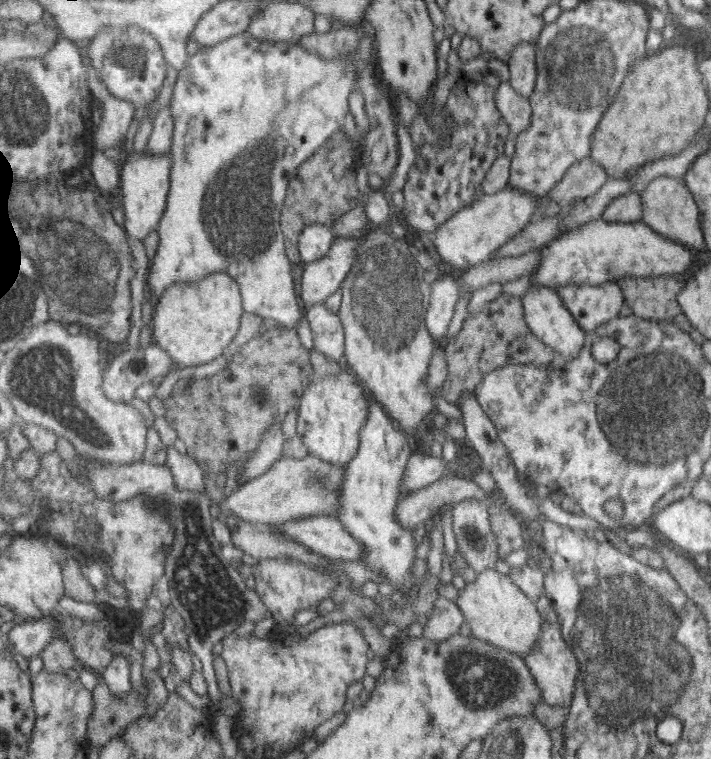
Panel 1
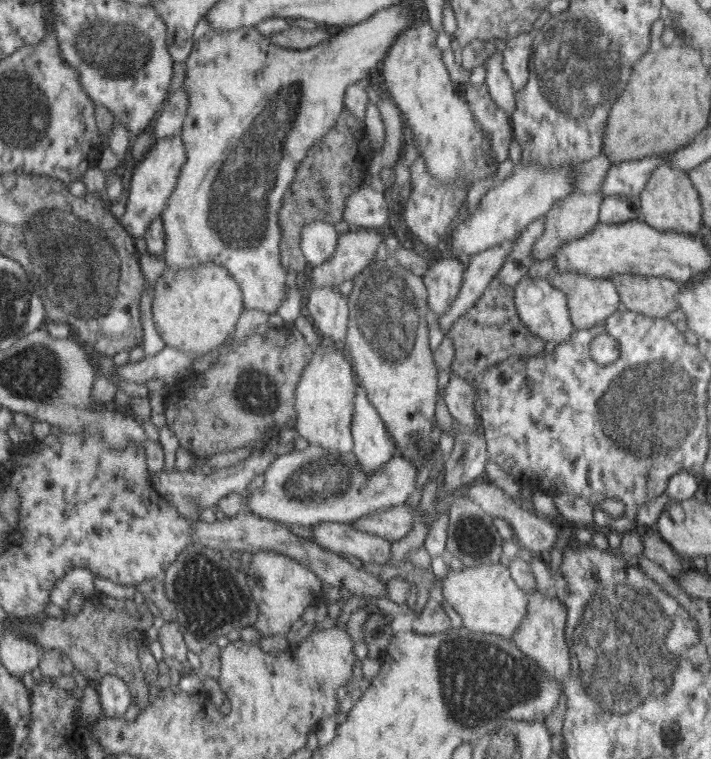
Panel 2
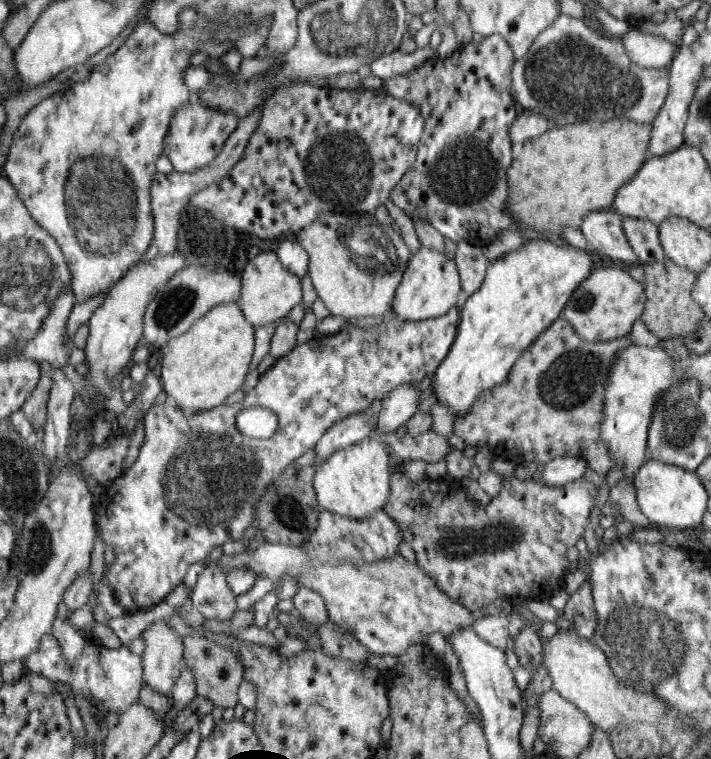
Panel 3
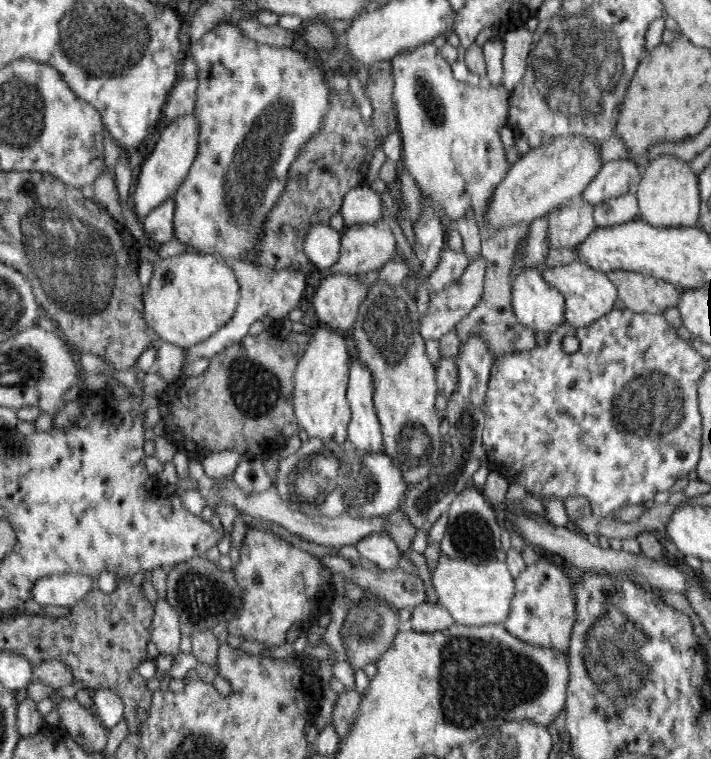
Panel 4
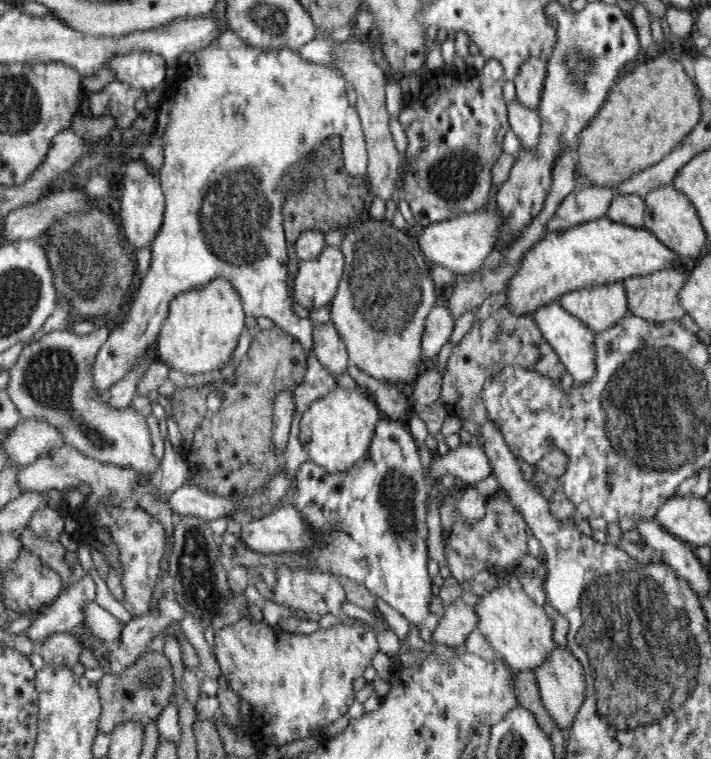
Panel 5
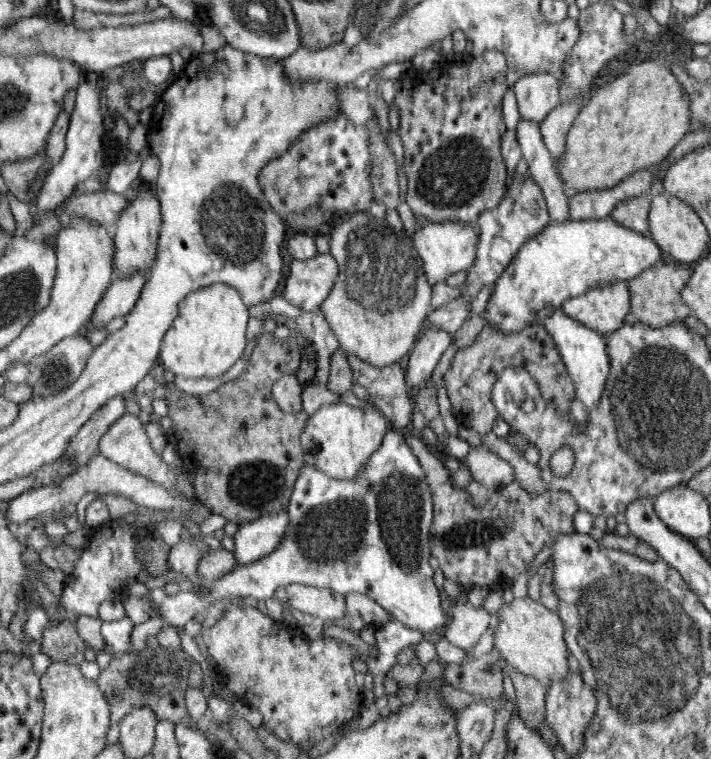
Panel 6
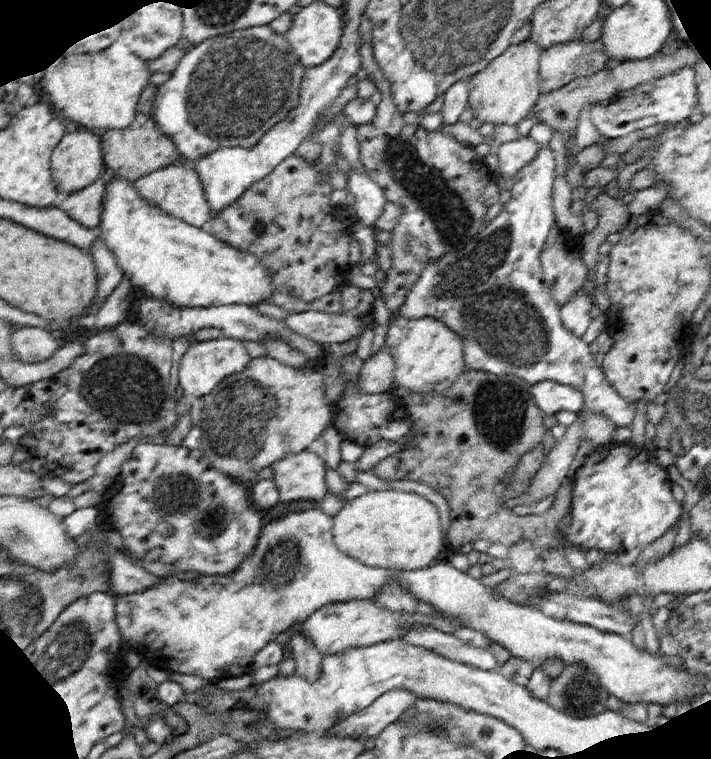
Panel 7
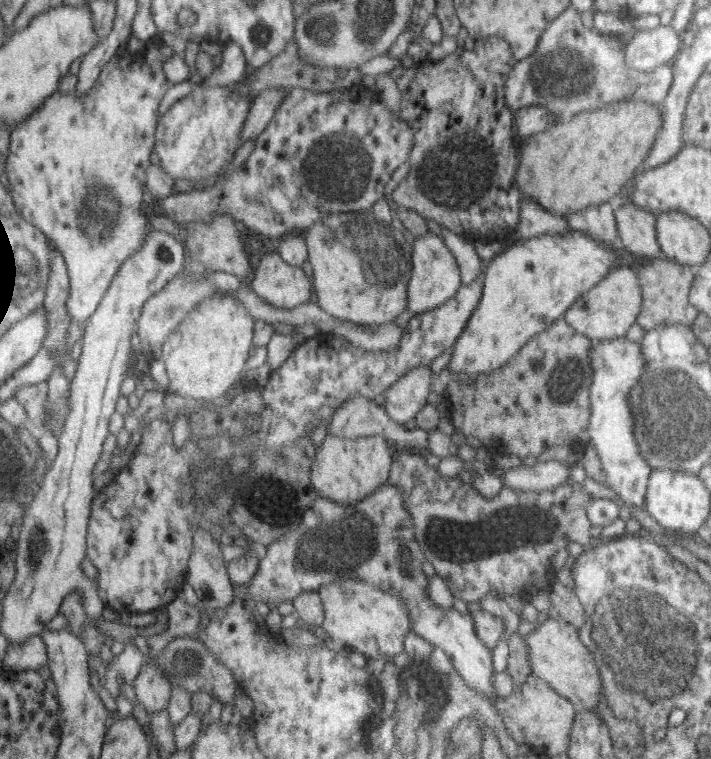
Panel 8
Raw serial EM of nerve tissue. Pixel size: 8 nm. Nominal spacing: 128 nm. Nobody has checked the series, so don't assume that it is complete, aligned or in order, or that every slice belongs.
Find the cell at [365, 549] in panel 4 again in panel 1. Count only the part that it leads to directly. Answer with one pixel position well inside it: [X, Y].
[325, 536]

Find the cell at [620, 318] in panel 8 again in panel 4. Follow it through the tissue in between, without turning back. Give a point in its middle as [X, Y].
[590, 294]

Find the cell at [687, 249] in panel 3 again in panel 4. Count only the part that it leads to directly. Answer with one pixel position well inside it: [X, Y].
[669, 194]

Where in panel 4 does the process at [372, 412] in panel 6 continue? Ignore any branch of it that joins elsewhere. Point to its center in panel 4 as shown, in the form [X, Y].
[321, 405]

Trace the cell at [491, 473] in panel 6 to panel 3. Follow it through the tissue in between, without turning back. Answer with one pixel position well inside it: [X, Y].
[563, 470]

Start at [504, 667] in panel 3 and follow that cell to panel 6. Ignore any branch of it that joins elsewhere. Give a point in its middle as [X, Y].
[371, 536]

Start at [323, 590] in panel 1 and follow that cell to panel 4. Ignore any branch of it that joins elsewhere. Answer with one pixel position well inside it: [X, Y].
[289, 592]

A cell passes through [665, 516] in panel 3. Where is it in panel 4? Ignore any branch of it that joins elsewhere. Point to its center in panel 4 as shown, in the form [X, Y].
[708, 533]

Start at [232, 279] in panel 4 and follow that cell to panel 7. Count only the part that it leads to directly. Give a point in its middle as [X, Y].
[397, 529]

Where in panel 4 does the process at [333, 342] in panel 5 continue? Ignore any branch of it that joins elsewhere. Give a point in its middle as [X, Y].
[339, 296]

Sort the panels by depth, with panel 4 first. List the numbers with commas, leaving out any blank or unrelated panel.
4, 2, 1, 5, 6, 7, 8, 3

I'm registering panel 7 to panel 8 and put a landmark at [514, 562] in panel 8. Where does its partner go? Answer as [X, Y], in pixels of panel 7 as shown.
[443, 154]

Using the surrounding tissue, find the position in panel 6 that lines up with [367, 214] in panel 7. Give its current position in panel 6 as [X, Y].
[497, 467]

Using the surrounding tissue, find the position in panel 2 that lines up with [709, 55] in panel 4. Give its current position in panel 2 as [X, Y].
[709, 55]

